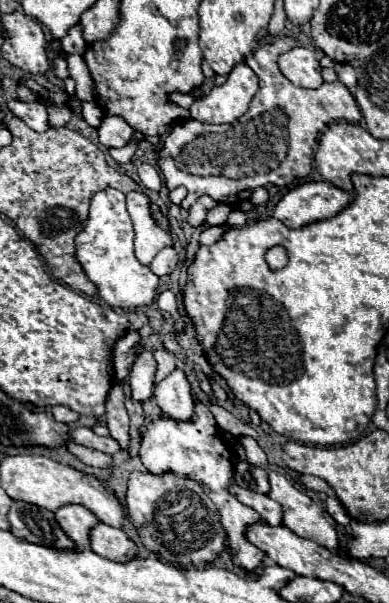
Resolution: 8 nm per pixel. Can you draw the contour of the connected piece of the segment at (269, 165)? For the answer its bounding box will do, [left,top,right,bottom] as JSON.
[157,36,361,210]

